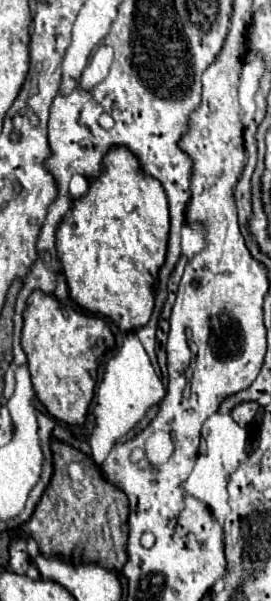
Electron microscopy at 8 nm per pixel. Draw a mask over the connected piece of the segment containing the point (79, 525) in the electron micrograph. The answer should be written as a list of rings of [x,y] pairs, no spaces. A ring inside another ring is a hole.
[[[51,442],[55,474],[47,486],[41,502],[35,508],[35,514],[27,524],[23,524],[23,538],[33,538],[39,544],[39,550],[45,558],[69,556],[73,548],[81,546],[85,550],[85,562],[97,564],[119,574],[121,584],[125,584],[123,566],[127,564],[127,536],[129,536],[129,502],[127,496],[109,484],[95,462],[91,462],[83,452],[61,444]],[[69,462],[79,462],[85,470],[83,482],[71,482],[67,474]]]

